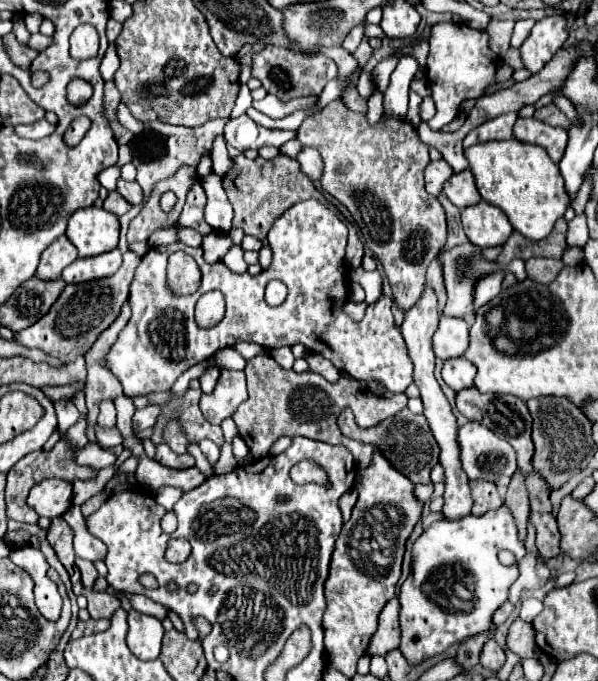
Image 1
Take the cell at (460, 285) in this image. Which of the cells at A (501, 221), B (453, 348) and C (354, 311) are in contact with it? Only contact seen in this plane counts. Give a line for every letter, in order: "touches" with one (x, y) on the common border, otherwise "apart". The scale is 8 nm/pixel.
A: touches (474, 244)
B: touches (452, 316)
C: apart

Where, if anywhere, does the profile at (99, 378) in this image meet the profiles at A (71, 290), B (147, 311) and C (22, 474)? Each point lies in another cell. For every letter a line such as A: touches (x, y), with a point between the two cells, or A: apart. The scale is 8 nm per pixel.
A: touches (107, 327)
B: touches (110, 348)
C: touches (85, 428)

